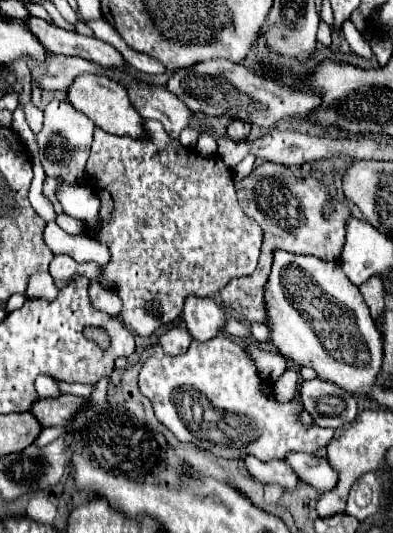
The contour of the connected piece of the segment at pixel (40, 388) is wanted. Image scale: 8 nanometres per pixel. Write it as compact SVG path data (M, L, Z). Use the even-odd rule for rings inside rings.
M41 375L41 377L35 381L37 393L39 393L41 397L57 397L57 395L59 395L59 391L51 391L51 383L55 383L51 377Z

